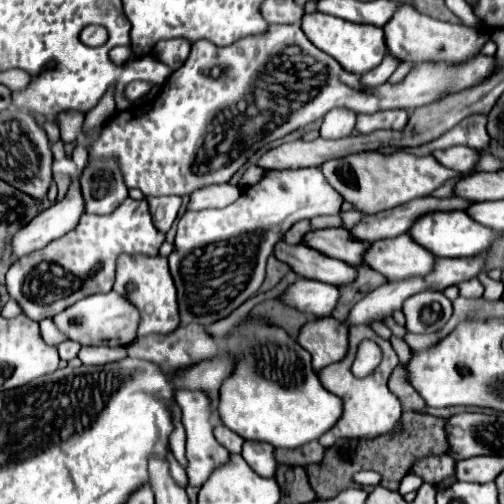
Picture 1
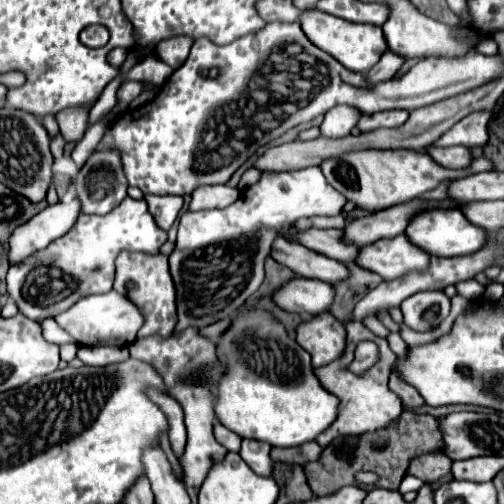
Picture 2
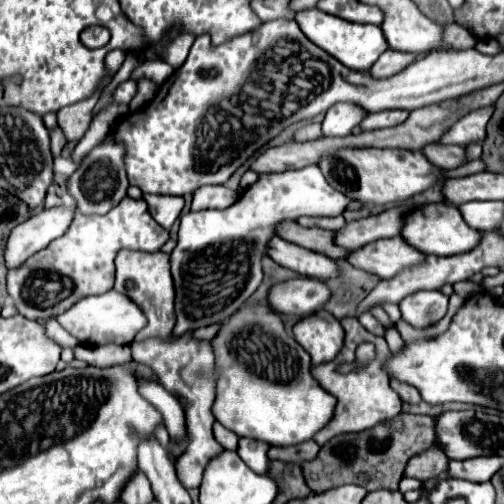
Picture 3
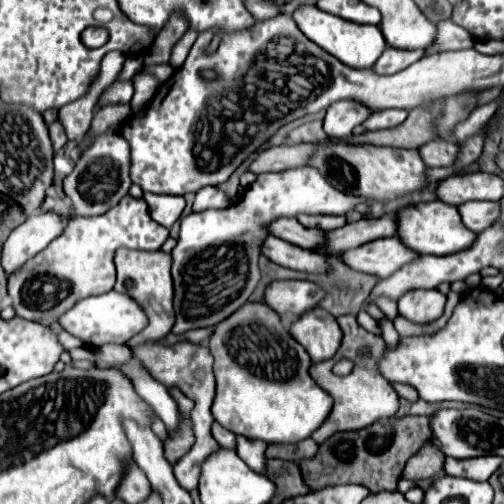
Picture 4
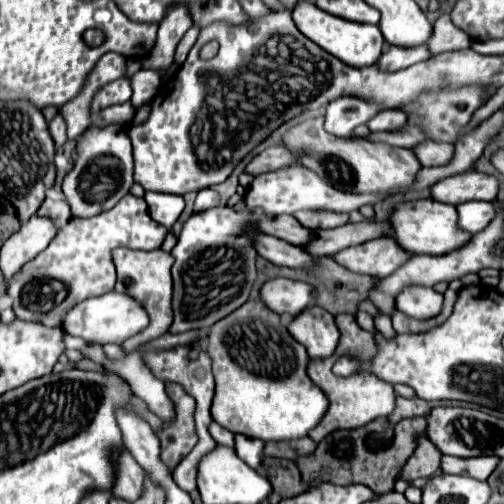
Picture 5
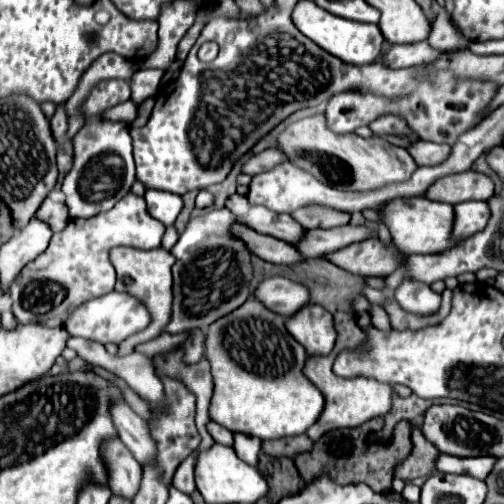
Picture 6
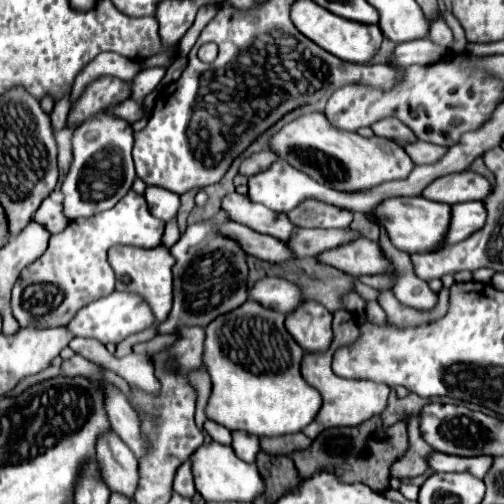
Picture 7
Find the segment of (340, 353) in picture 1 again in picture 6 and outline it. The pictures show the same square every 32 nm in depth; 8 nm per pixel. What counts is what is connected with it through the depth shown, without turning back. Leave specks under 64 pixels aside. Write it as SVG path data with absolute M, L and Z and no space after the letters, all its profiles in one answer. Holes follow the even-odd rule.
M308 304L286 322L286 328L306 348L308 356L326 356L336 344L334 318L318 304Z

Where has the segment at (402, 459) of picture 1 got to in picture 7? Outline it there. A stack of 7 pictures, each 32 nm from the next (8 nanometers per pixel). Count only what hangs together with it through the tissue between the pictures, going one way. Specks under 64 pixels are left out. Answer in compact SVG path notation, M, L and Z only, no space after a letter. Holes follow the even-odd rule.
M374 416L360 426L354 428L330 428L324 430L308 450L300 450L292 454L292 460L298 468L302 480L312 478L314 472L328 470L336 474L336 478L344 484L362 482L370 486L374 492L384 492L390 488L390 466L404 456L408 450L408 428L406 422L400 420L388 430L382 426L382 418Z

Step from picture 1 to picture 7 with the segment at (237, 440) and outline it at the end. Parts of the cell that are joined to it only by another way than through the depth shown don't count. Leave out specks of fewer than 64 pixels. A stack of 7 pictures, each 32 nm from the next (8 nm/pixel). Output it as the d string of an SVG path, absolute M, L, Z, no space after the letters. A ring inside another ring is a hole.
M208 420L208 422L204 424L204 430L212 436L214 442L220 442L220 444L224 444L224 446L230 446L230 444L232 444L232 432L230 432L228 428L224 428L224 426Z

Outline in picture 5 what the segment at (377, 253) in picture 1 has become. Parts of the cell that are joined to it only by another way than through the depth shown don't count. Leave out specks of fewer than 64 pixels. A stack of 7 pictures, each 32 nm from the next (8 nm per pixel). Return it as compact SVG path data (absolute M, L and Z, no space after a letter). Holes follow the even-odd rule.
M376 238L376 240L368 240L356 248L346 248L342 252L338 252L336 262L340 262L342 266L350 268L352 272L360 272L360 274L370 274L376 278L386 278L390 276L396 268L400 268L400 264L408 262L412 258L410 252L406 252L396 238Z

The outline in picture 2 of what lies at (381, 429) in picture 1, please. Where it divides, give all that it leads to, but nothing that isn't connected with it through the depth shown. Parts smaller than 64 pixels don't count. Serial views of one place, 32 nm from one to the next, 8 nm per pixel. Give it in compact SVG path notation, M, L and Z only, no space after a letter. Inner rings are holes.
M348 320L348 322L346 322L346 332L348 332L348 340L346 340L346 350L344 350L342 358L334 360L334 362L328 364L328 366L322 366L322 368L316 368L316 370L314 370L316 378L320 380L320 384L322 384L328 392L332 392L334 396L340 398L340 414L338 414L336 422L334 422L324 434L320 434L320 436L316 438L316 442L318 442L322 448L326 448L336 436L362 436L364 432L384 430L384 428L388 428L388 424L396 422L398 416L402 414L402 402L400 402L400 398L388 388L388 376L390 376L390 372L392 372L392 368L394 368L394 364L396 364L396 360L398 360L396 354L390 350L388 342L386 342L384 338L376 336L374 332L370 332L362 322L356 324L356 322L350 322L350 320ZM362 340L374 340L374 342L378 344L378 348L380 348L380 360L378 360L378 364L376 364L370 372L366 372L364 376L354 376L354 374L348 370L348 366L350 366L350 362L354 360L354 350L356 350L356 346L358 346L358 342L362 342Z

